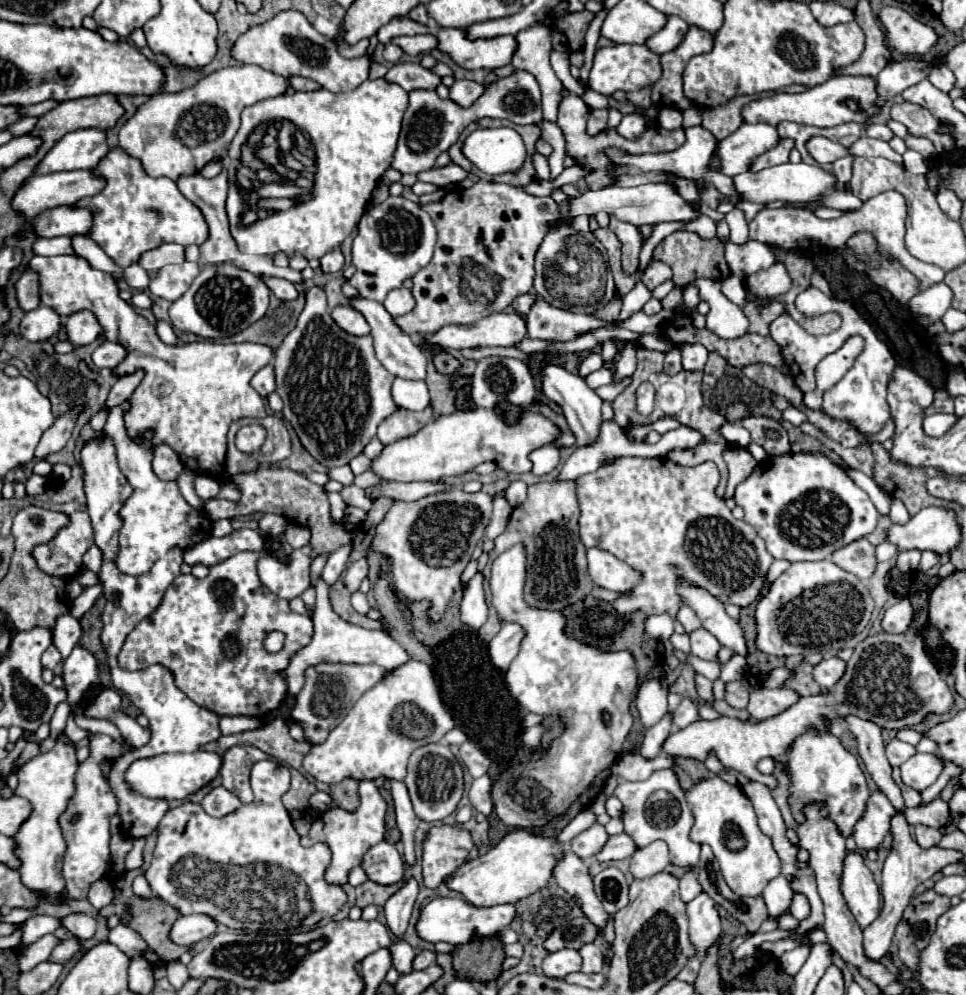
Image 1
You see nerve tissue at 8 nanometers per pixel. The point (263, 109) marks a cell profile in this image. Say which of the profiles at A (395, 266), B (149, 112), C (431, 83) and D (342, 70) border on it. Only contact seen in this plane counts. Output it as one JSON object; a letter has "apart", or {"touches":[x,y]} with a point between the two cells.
{"A":{"touches":[362,214]},"B":{"touches":[240,114]},"C":{"touches":[397,84]},"D":{"touches":[344,91]}}

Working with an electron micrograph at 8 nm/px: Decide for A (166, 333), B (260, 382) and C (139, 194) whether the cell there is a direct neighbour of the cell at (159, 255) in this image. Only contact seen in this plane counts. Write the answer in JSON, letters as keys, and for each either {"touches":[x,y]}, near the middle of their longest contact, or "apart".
{"A":"apart","B":"apart","C":{"touches":[158,247]}}

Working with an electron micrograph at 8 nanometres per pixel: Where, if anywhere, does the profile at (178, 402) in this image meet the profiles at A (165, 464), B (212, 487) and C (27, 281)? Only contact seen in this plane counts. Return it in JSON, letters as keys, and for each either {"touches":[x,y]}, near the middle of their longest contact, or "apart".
{"A":{"touches":[173,450]},"B":{"touches":[207,473]},"C":{"touches":[38,283]}}

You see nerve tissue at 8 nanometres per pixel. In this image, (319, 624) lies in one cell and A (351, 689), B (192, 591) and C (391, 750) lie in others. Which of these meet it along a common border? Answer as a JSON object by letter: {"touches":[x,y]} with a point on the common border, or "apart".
{"A":{"touches":[317,666]},"B":{"touches":[291,655]},"C":{"touches":[399,665]}}

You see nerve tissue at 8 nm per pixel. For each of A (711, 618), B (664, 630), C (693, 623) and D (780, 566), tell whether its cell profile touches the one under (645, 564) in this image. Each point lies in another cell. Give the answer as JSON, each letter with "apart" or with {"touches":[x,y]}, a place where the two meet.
{"A":{"touches":[698,587]},"B":{"touches":[661,614]},"C":{"touches":[678,612]},"D":{"touches":[767,571]}}

